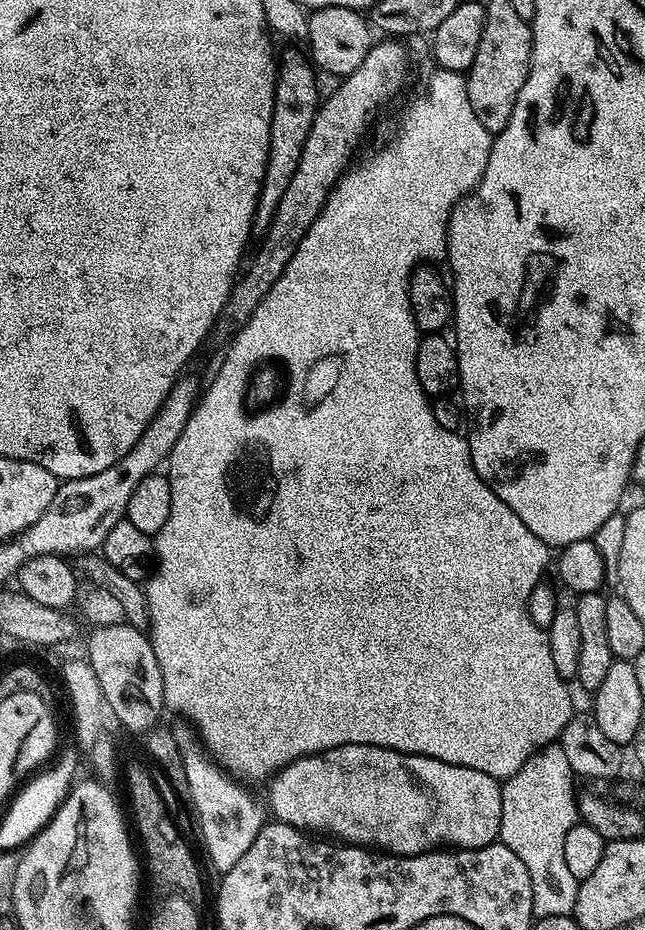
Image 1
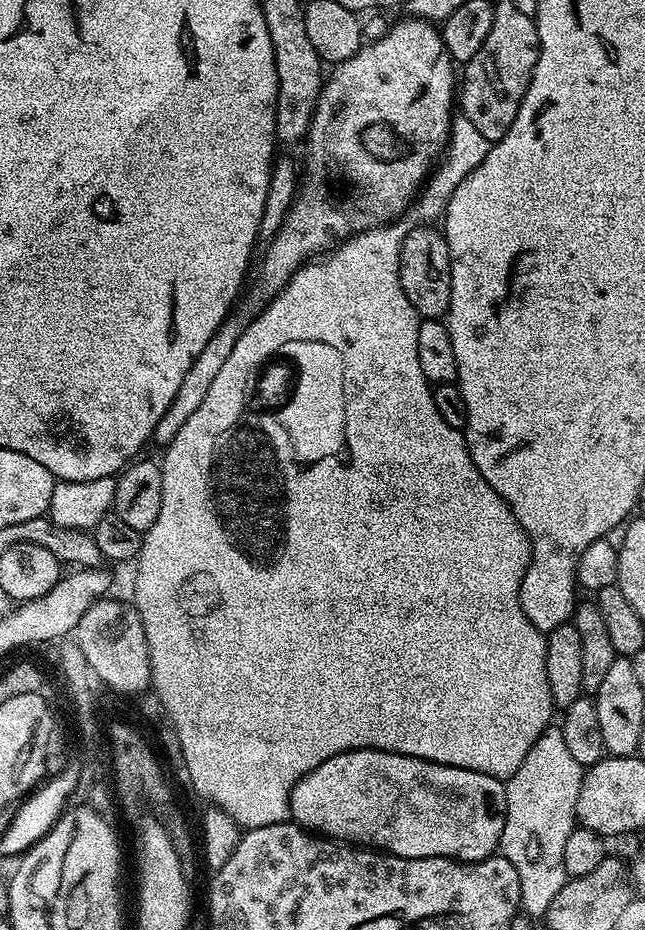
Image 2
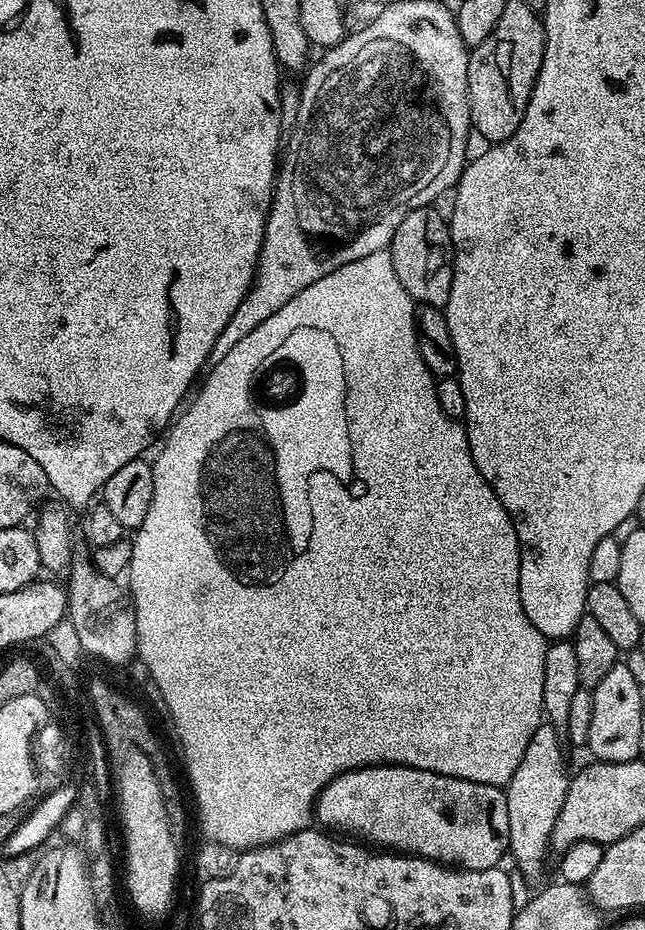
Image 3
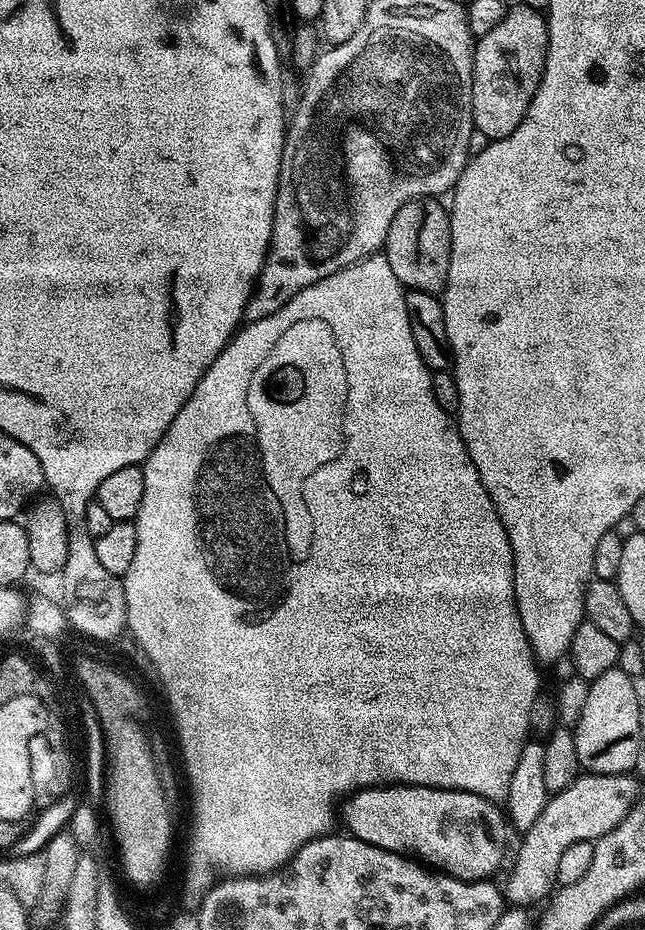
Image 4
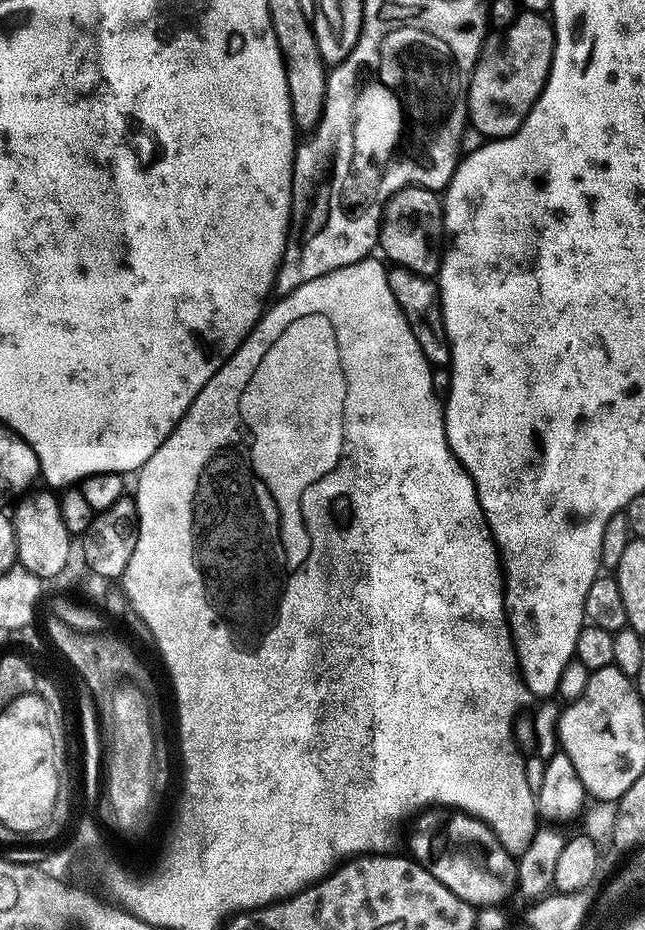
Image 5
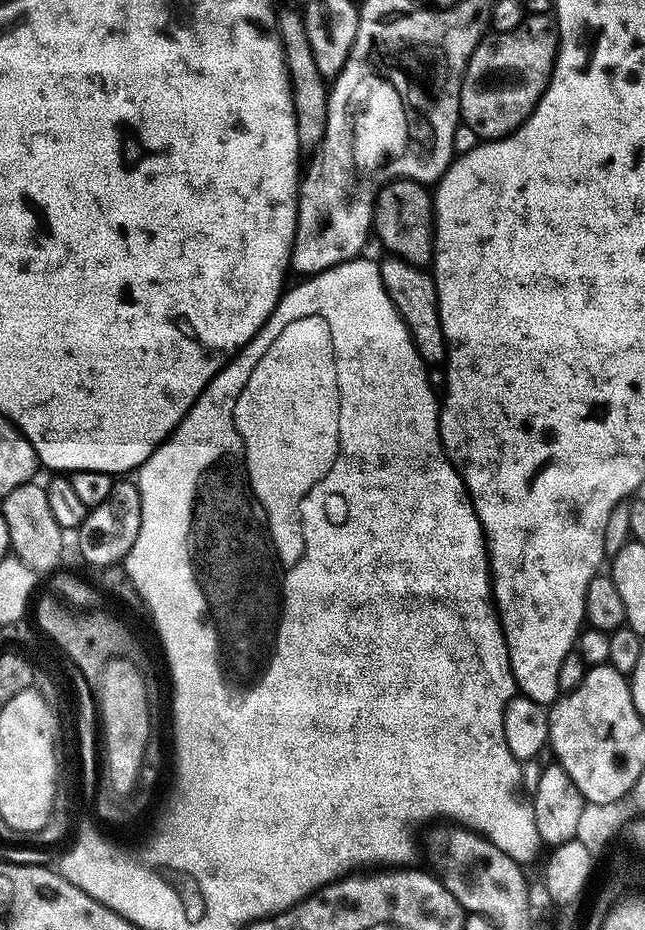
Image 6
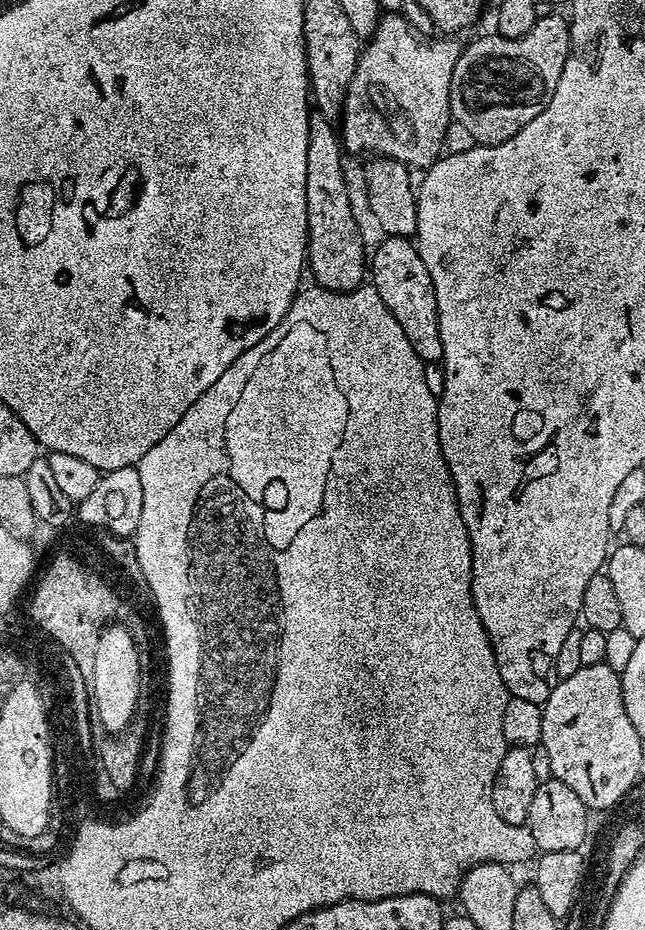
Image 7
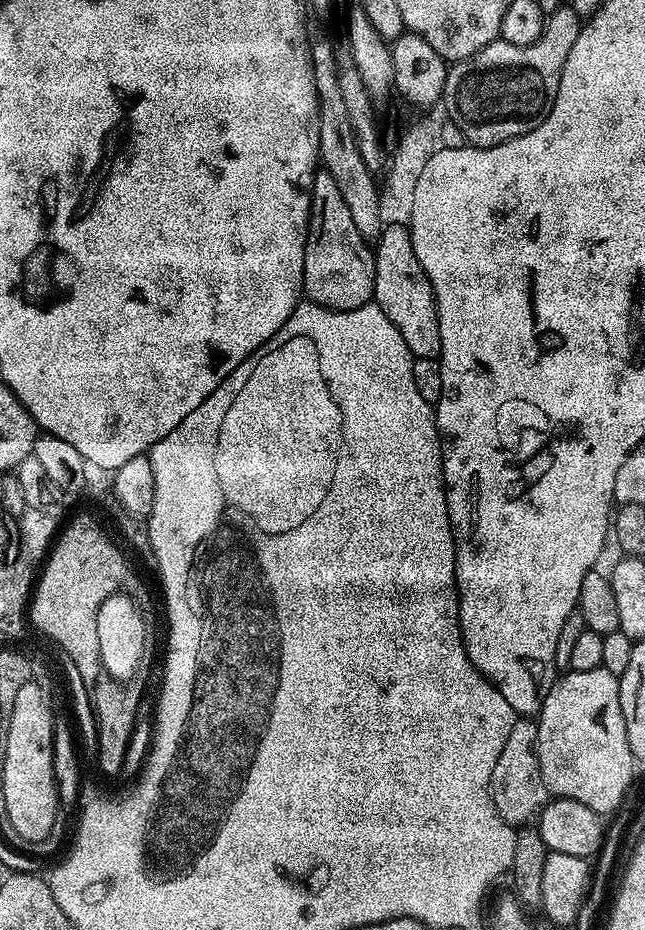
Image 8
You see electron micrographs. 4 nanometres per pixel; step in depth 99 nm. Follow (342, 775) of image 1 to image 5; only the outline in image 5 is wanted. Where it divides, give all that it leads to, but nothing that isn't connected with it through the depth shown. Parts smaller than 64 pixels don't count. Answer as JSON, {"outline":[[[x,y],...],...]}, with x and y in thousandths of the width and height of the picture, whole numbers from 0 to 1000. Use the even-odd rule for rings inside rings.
{"outline":[[[701,875],[701,878],[698,878],[696,882],[691,883],[690,886],[685,887],[684,890],[682,890],[682,882],[681,882],[679,878],[676,878],[676,877],[670,877],[670,878],[657,877],[656,878],[656,877],[657,876],[653,876],[650,880],[645,880],[645,881],[653,880],[653,882],[645,882],[639,886],[639,890],[640,890],[640,895],[639,895],[639,916],[640,917],[637,916],[637,919],[642,922],[647,929],[654,930],[654,932],[657,932],[657,933],[664,933],[667,935],[667,940],[673,940],[673,944],[679,944],[679,948],[685,948],[685,953],[691,953],[691,957],[704,957],[704,961],[710,961],[710,966],[716,966],[719,969],[724,970],[724,972],[729,972],[729,973],[733,973],[733,974],[755,974],[755,973],[771,973],[772,974],[772,973],[778,972],[777,969],[784,967],[791,959],[792,959],[792,961],[795,960],[797,954],[802,952],[802,949],[800,949],[802,926],[797,924],[797,922],[792,920],[792,918],[789,916],[786,916],[783,914],[783,912],[778,910],[778,905],[772,905],[772,901],[766,897],[766,892],[760,889],[758,886],[755,886],[753,884],[747,884],[743,880],[740,880],[740,877],[727,877],[724,875]]]}

